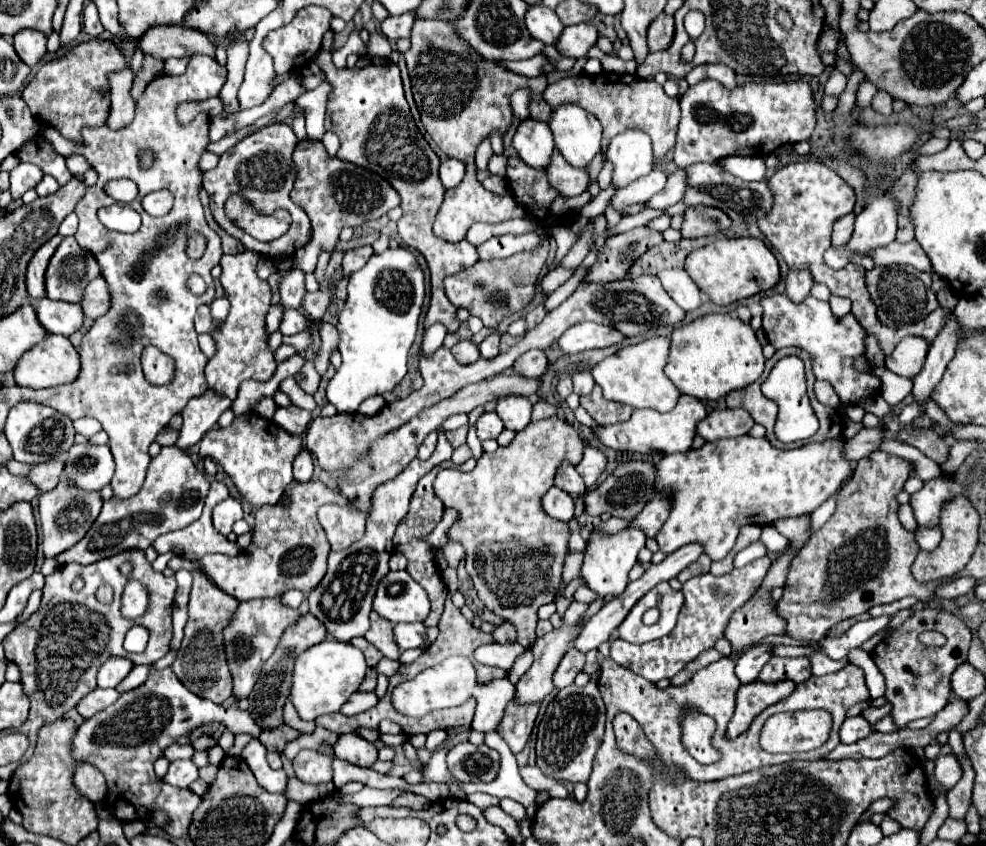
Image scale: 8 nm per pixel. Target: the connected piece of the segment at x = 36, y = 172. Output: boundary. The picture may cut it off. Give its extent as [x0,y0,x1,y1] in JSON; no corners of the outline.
[11,163,43,201]

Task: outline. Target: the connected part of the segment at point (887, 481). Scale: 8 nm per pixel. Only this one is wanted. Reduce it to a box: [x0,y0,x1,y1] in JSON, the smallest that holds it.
[775,451,940,639]

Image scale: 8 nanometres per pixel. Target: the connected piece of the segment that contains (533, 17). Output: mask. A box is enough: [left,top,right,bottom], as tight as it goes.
[525,3,563,45]

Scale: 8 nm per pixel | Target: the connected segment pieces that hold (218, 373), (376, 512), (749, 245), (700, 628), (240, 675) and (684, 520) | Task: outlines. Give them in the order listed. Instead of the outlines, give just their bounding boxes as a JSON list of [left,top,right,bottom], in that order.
[[205,251,277,399],[309,431,453,641],[685,237,779,305],[611,555,771,683],[223,595,307,701],[657,435,851,561]]

